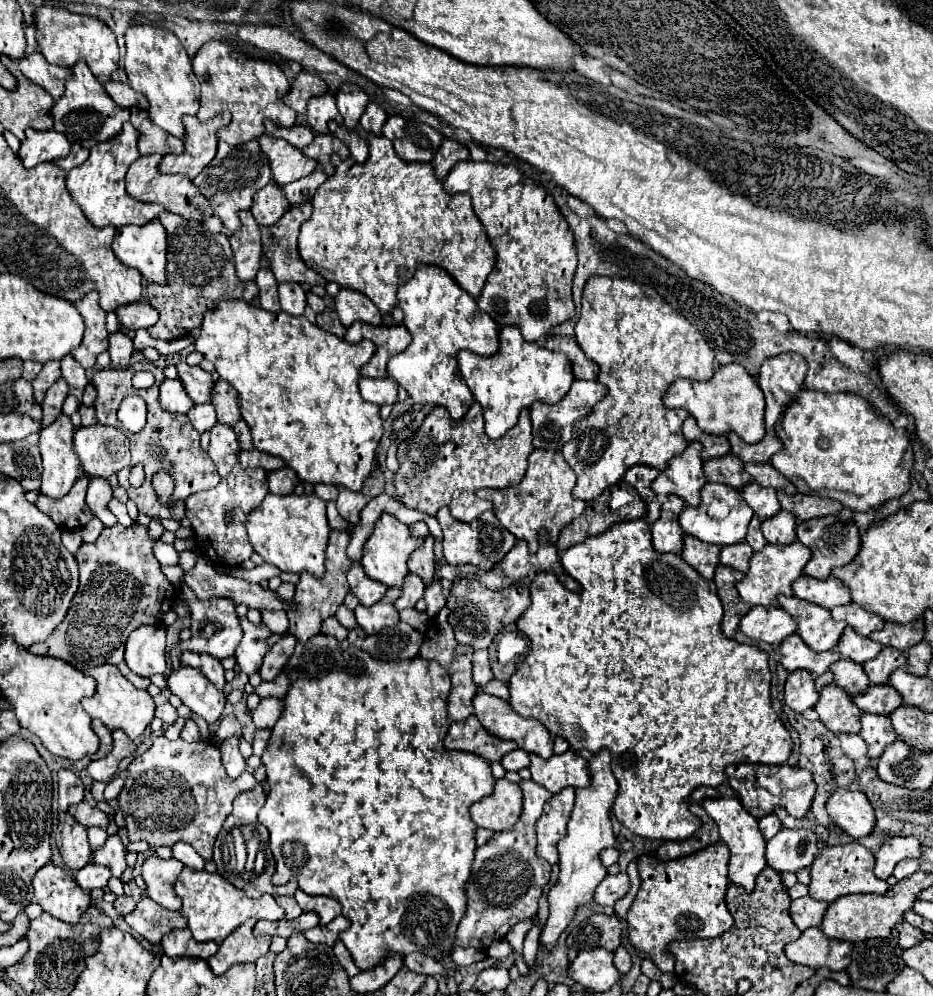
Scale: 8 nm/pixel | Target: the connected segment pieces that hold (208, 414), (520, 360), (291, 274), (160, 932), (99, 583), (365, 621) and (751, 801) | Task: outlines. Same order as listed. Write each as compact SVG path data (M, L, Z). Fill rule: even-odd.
M196 404L190 412L188 418L192 422L192 426L202 434L206 430L210 430L216 424L216 412L212 404Z
M500 328L498 340L500 348L492 356L478 356L470 350L458 352L460 372L474 398L480 402L486 420L486 434L494 440L504 436L516 424L522 408L530 406L534 400L554 404L570 390L574 382L570 360L566 360L566 356L560 352L550 352L536 342L522 340L518 328Z
M306 202L306 204L300 204L300 206L292 206L276 224L260 228L260 232L262 232L262 244L264 244L264 256L270 262L274 274L282 276L282 278L278 278L278 282L300 282L300 284L308 282L308 284L326 286L326 278L324 278L324 282L316 282L318 274L314 270L310 270L310 268L304 268L304 262L298 258L298 248L296 248L298 230L300 230L300 224L310 214L312 214L312 206Z
M150 898L140 900L134 912L126 914L124 920L138 936L146 938L150 944L160 944L162 936L168 934L170 930L188 928L188 922L180 912L166 910Z
M134 522L128 528L122 524L104 528L104 532L94 544L82 544L74 554L80 566L80 588L70 604L70 612L66 614L66 620L62 620L62 624L58 624L58 628L44 642L30 646L30 652L40 656L62 658L82 672L104 662L118 666L124 660L124 644L128 634L142 624L162 624L164 614L172 608L176 598L176 588L166 580L158 560L152 554L154 542L156 538L150 536L148 528Z
M388 588L386 596L378 604L374 604L370 608L366 608L362 604L356 606L356 610L354 610L356 622L362 626L362 630L366 634L374 634L386 626L394 626L400 620L398 610L394 608L394 602L398 596L400 596L400 588Z
M746 764L742 766L730 766L728 770L728 784L738 792L742 806L746 812L750 812L754 818L762 818L774 810L774 806L786 808L794 818L804 818L806 812L810 810L816 784L812 780L812 774L802 768L792 768L792 766L764 766L764 764Z

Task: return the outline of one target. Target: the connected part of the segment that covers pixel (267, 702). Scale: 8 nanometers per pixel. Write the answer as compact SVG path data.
M276 698L260 700L258 708L252 712L256 728L270 730L276 724L276 720L280 718L280 712L282 712L282 700L276 700Z

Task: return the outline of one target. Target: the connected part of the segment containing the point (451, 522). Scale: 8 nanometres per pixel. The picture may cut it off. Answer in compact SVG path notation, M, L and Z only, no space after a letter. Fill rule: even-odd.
M440 508L436 518L444 532L444 558L448 564L474 564L478 568L488 570L496 562L500 562L506 556L506 552L516 544L516 536L502 528L502 524L498 524L494 512L484 512L484 520L480 518L474 524L454 520L448 508Z

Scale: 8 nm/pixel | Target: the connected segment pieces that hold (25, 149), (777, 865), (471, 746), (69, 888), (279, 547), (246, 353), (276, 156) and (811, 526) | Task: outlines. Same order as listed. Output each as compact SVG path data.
M26 130L26 140L22 142L18 156L26 168L34 168L42 162L52 162L70 154L70 144L64 134L56 130Z
M780 830L766 846L766 860L768 866L776 872L796 872L802 866L810 866L818 854L816 834L812 830Z
M476 716L464 722L452 722L444 738L446 750L464 750L482 756L486 762L500 762L504 754L518 748L512 740L502 740L490 734Z
M46 864L34 874L34 896L36 902L44 908L44 912L64 922L78 922L80 914L90 906L90 896L84 894L84 890L76 884L76 880L68 874L68 870L56 864Z
M266 494L262 504L250 512L246 520L246 530L250 544L264 558L264 562L278 566L284 572L314 572L314 576L324 574L324 550L330 536L330 526L326 520L326 502L316 494L290 494L274 496Z
M224 300L218 308L206 312L194 346L206 360L214 362L220 378L236 388L240 414L250 426L258 450L282 458L286 466L294 468L300 480L312 484L342 484L350 490L362 488L374 468L376 446L382 438L378 406L362 400L358 392L360 368L376 352L372 340L350 344L310 324L304 316L286 316L286 312L270 314L244 300Z
M260 136L258 138L262 152L266 152L270 160L272 180L280 186L286 186L290 182L296 182L298 178L308 176L318 166L316 160L304 156L298 148L292 144L286 144L286 140L278 140L272 136Z
M842 508L838 512L838 516L826 516L826 520L800 522L796 528L796 536L804 546L808 546L812 550L812 558L804 568L804 574L818 578L818 580L826 580L834 568L846 566L850 560L854 560L854 556L858 554L860 544L862 544L858 526L854 522L854 512L850 508Z

